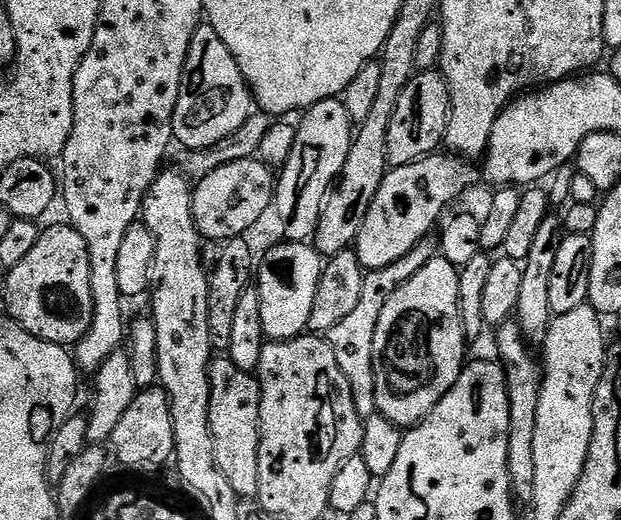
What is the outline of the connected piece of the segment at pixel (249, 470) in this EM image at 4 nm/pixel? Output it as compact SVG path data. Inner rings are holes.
M217 356L209 364L209 423L215 448L217 470L235 488L238 499L253 500L259 492L259 440L261 439L261 383L256 373L235 368L227 356Z

